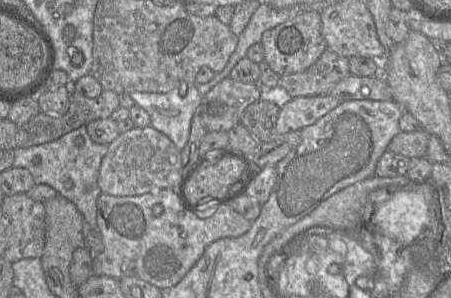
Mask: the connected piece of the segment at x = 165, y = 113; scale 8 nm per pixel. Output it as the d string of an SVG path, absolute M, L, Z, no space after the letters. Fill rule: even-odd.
M188 84L185 96L179 94L179 88L168 93L132 92L130 96L149 114L153 128L166 135L180 151L186 146L192 118L202 103L197 84Z

